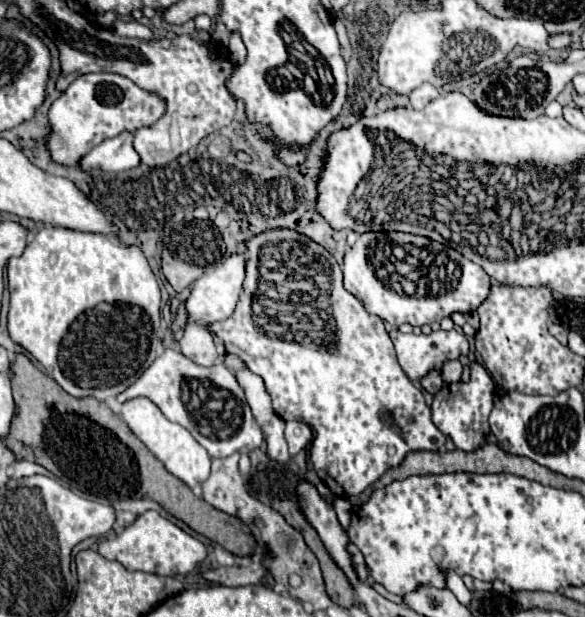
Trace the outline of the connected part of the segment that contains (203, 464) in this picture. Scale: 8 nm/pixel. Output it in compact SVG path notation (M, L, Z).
M133 398L129 402L123 404L121 408L123 420L127 422L127 426L131 428L131 432L165 464L165 468L181 478L187 486L195 486L197 482L205 482L209 478L209 468L211 468L211 456L205 452L205 448L191 436L191 432L181 426L175 424L171 420L167 420L163 416L163 412L149 400L149 398Z

